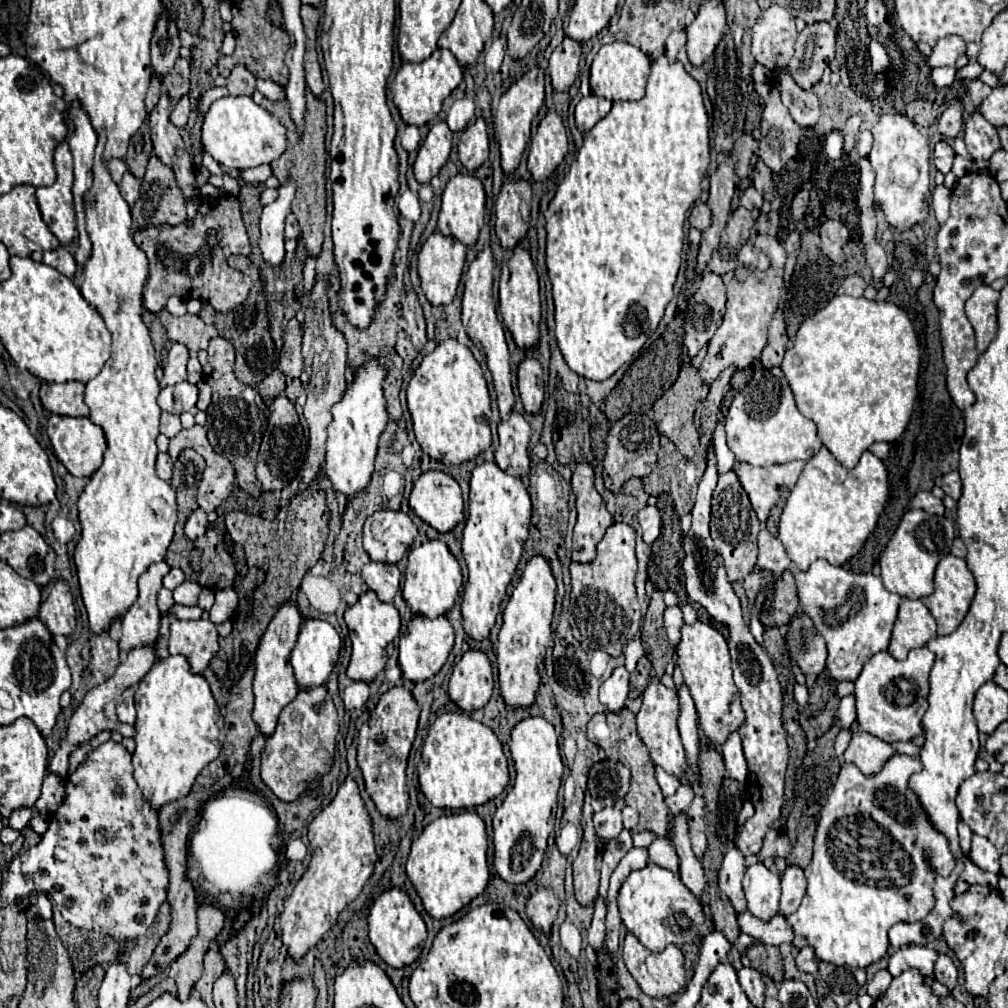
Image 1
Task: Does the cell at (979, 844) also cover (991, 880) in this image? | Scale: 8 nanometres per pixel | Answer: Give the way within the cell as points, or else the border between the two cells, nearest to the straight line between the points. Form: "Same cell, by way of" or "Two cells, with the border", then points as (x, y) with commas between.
Two cells, with the border (967, 858), (970, 858), (970, 861), (976, 867), (993, 874), (999, 874)

